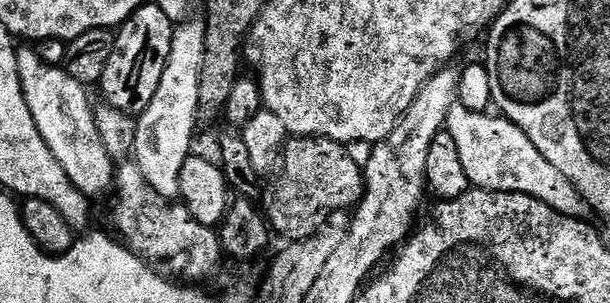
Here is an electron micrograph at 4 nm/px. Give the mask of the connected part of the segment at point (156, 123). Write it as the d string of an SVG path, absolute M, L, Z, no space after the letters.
M186 20L176 27L173 31L173 39L171 40L171 56L167 56L167 68L163 68L163 80L159 80L159 88L155 92L155 96L151 99L151 104L147 104L147 108L136 119L137 130L135 126L135 133L131 138L131 154L135 159L137 167L143 172L143 176L151 188L155 188L155 192L159 192L159 196L170 200L177 200L181 197L181 177L183 176L183 164L191 157L189 150L193 146L193 129L199 123L199 76L201 75L201 65L203 64L203 52L205 51L205 23L204 21Z

